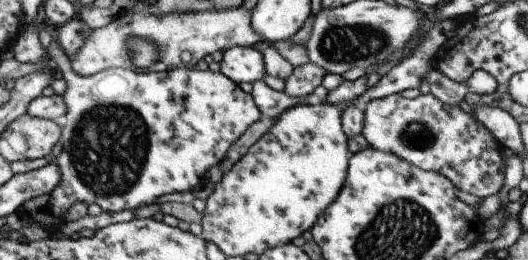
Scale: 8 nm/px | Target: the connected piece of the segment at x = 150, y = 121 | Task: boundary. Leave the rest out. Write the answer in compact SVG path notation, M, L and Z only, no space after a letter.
M57 40L50 42L48 53L50 54L52 64L56 66L56 70L67 80L68 84L67 91L63 94L65 101L67 102L67 113L65 114L63 121L61 121L63 135L60 143L63 148L56 160L60 165L63 179L46 199L43 201L36 200L35 204L31 204L28 207L24 206L17 212L22 224L26 226L38 222L40 225L43 225L44 228L50 228L50 226L48 226L50 216L65 217L69 208L79 202L86 203L87 205L97 204L103 211L106 210L109 213L119 213L126 209L135 209L140 208L141 206L146 206L147 204L152 204L158 196L164 196L164 194L172 194L172 192L191 192L192 189L195 189L198 185L202 185L204 180L207 180L206 176L210 168L220 166L224 158L227 157L231 146L234 145L252 125L264 119L252 93L244 92L244 90L238 86L237 82L234 82L222 72L211 72L209 69L207 71L192 70L186 67L161 73L113 68L103 70L102 72L89 77L81 77L77 72L74 72L70 56L68 56L67 52L64 52Z

